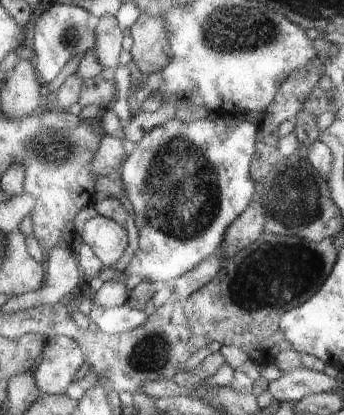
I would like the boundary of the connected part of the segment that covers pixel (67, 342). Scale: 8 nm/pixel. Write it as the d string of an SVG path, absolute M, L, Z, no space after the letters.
M49 336L42 363L34 371L36 386L45 394L65 394L86 361L86 352L78 340L70 336Z

